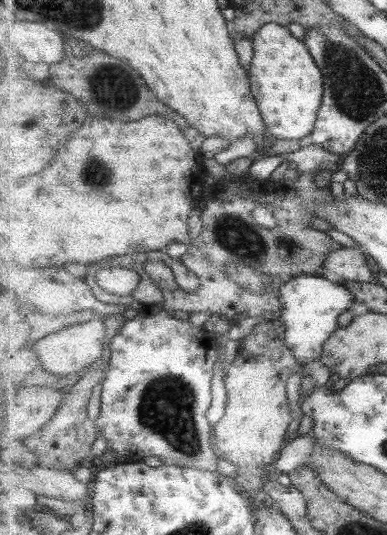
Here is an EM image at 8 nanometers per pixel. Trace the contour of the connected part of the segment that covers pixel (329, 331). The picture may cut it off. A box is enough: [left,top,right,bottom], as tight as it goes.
[278,274,356,363]

